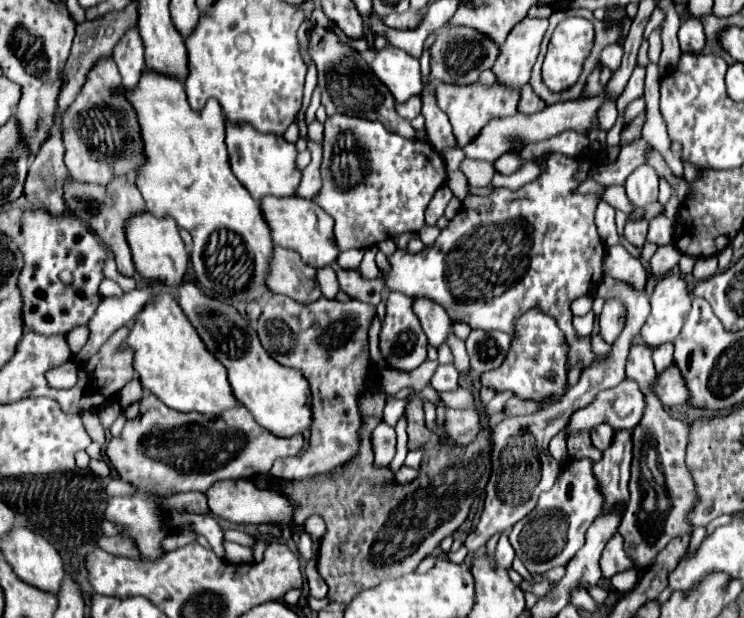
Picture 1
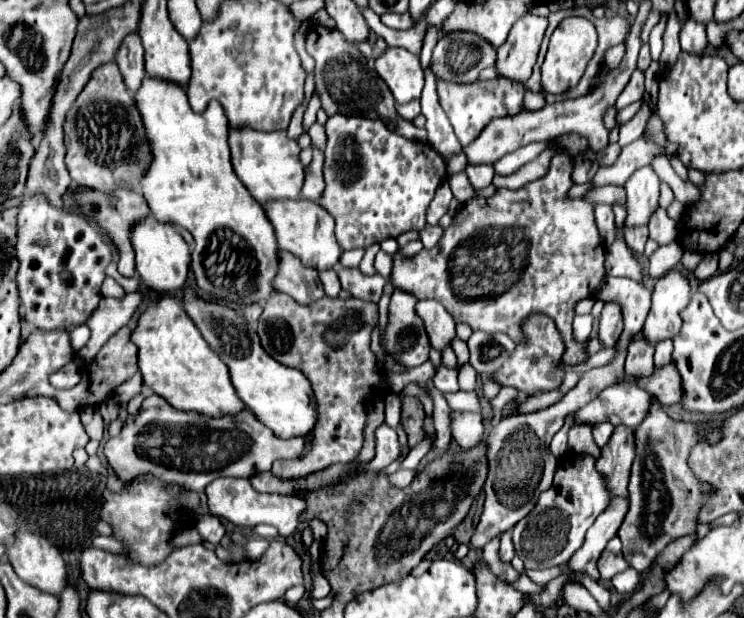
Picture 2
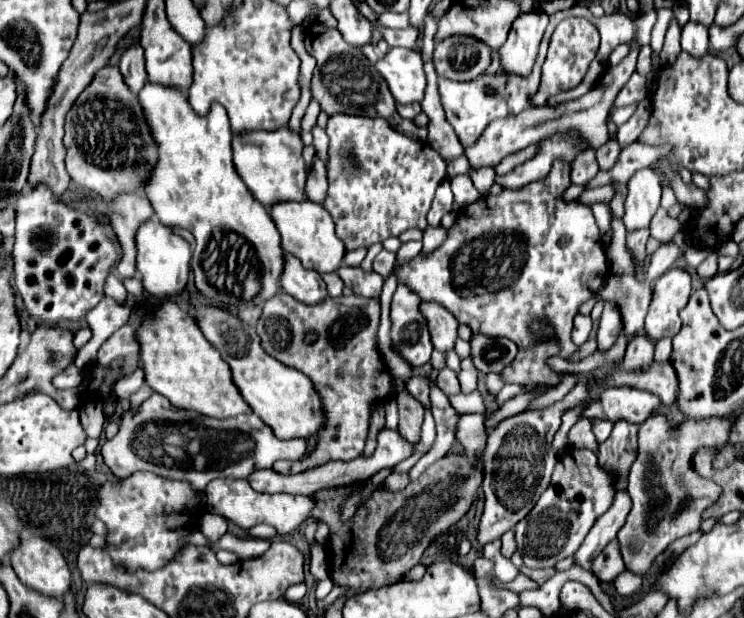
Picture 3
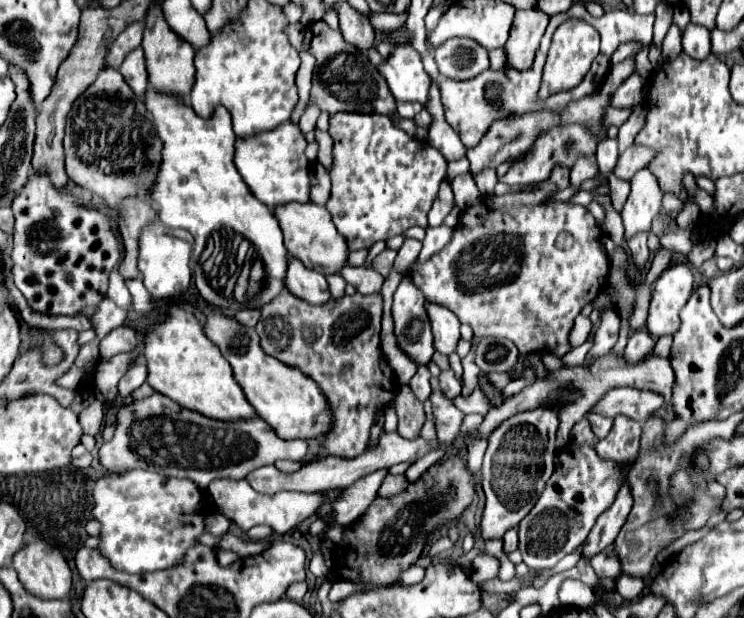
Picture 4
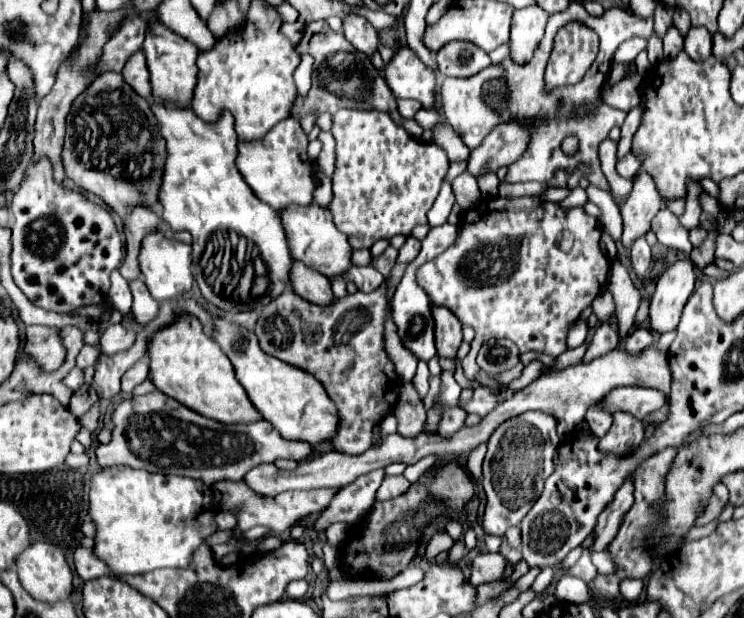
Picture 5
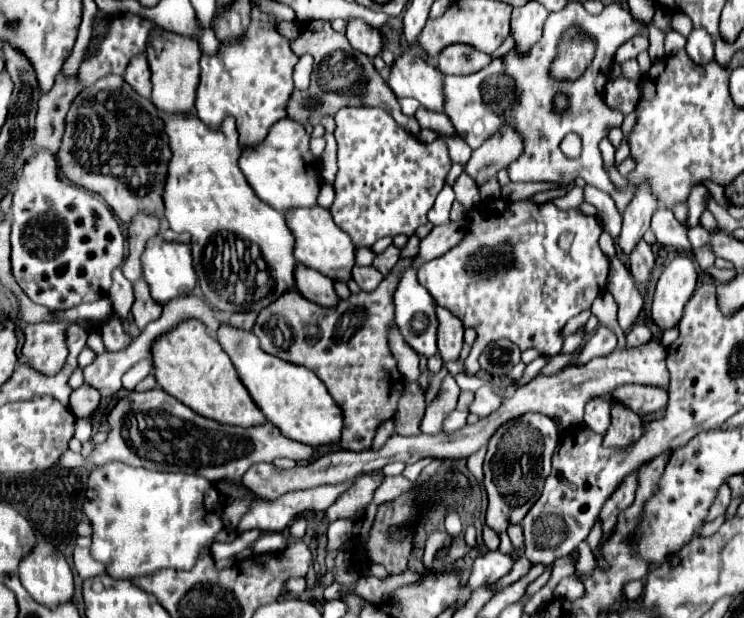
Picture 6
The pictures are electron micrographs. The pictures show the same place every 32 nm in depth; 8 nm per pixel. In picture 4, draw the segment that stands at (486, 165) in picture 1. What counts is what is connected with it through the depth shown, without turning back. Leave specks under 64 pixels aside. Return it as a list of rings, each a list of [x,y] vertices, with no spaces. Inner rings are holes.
[[[486,168],[480,174],[474,174],[474,180],[476,180],[476,186],[478,186],[478,190],[482,192],[484,198],[494,194],[494,186],[496,186],[498,178],[496,178],[496,172],[492,168]]]

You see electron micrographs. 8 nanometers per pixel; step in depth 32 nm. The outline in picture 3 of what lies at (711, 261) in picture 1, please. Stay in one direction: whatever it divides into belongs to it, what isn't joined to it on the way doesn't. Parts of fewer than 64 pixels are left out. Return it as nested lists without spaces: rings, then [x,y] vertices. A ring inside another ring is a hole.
[[[712,254],[710,258],[706,258],[706,260],[698,266],[698,274],[700,274],[702,278],[712,278],[716,272],[718,272],[718,266],[716,266],[716,256],[714,256],[714,254]]]

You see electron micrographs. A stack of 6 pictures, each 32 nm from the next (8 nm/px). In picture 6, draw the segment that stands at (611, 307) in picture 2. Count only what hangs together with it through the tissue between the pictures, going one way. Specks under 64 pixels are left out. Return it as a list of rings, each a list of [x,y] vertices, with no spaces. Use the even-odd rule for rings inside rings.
[[[600,326],[596,334],[592,334],[590,340],[586,340],[580,354],[568,362],[568,366],[580,366],[596,356],[608,356],[614,352],[614,348],[616,348],[616,334],[610,328]]]

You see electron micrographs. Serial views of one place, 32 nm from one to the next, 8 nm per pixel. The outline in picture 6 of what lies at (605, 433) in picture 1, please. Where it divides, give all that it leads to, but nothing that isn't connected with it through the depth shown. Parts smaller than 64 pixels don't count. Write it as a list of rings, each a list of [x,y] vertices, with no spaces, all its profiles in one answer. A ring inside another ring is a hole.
[[[596,396],[588,400],[584,410],[584,424],[590,426],[594,432],[604,434],[610,424],[610,404],[604,396]]]

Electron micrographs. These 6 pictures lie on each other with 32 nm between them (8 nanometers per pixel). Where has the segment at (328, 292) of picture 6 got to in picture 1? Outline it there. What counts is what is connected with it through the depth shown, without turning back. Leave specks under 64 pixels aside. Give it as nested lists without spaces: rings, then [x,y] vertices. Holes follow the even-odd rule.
[[[280,246],[274,248],[270,260],[270,276],[266,282],[270,292],[286,294],[300,304],[310,304],[312,300],[322,298],[316,270],[304,264],[296,252]]]

